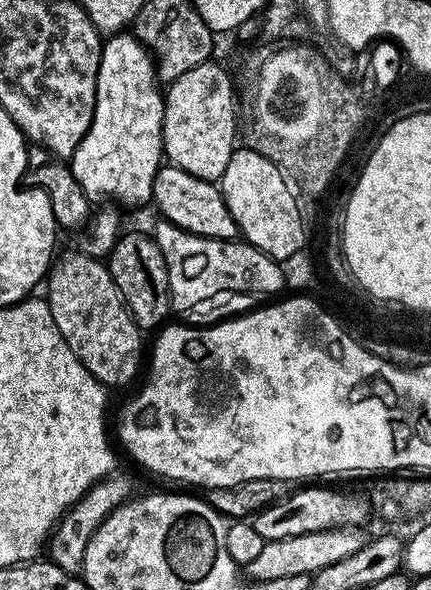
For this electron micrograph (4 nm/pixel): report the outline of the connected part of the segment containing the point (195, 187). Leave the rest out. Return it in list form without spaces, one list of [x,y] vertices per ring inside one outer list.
[[[163,166],[155,174],[153,183],[152,207],[162,212],[168,223],[182,228],[196,236],[206,236],[208,240],[237,240],[239,233],[231,210],[223,198],[220,187],[214,181],[195,178],[183,170],[172,166]]]

